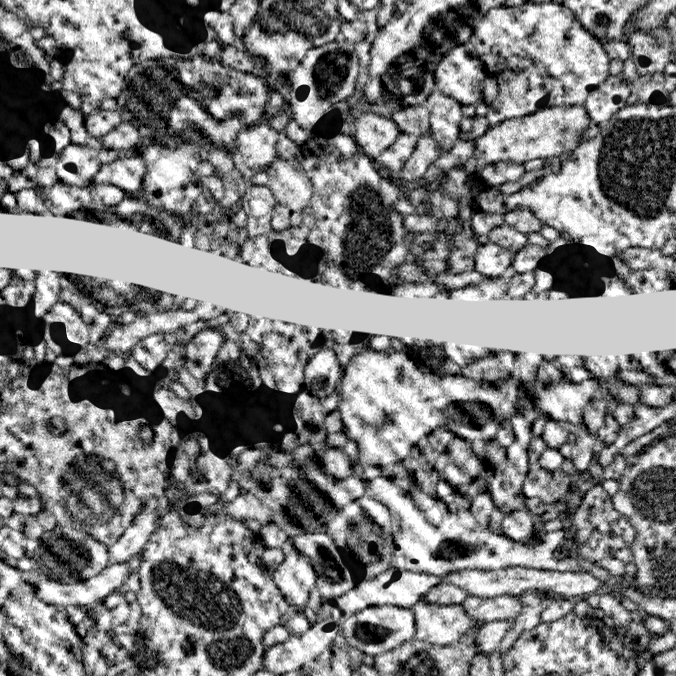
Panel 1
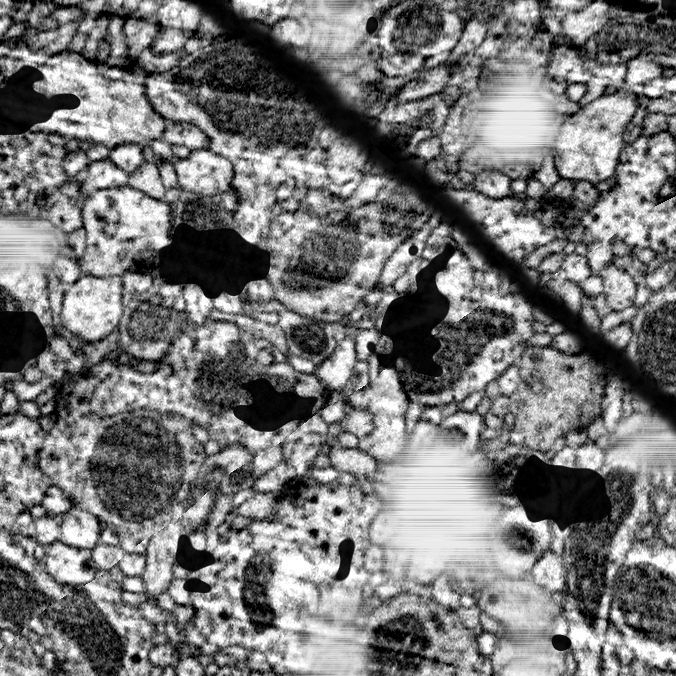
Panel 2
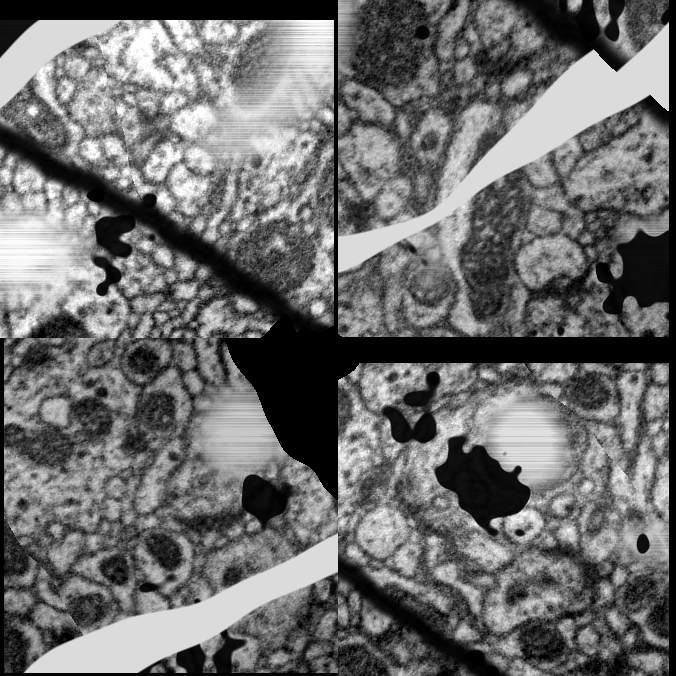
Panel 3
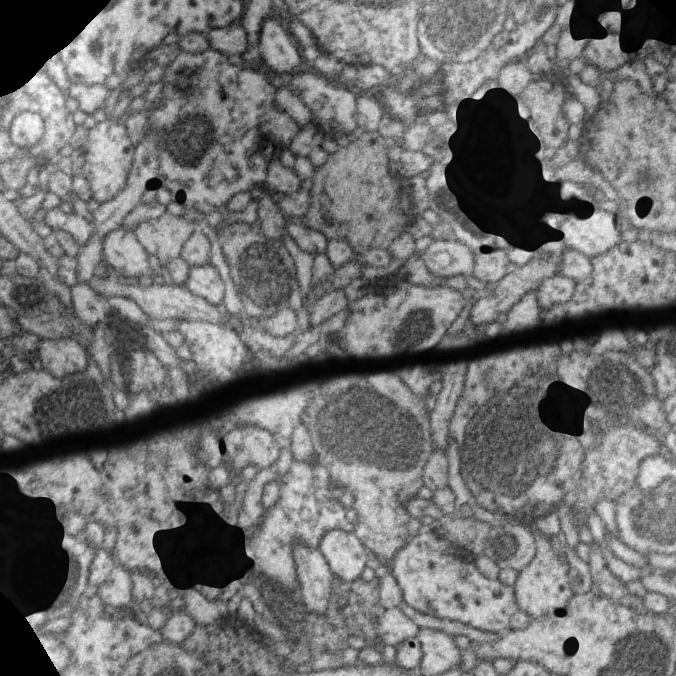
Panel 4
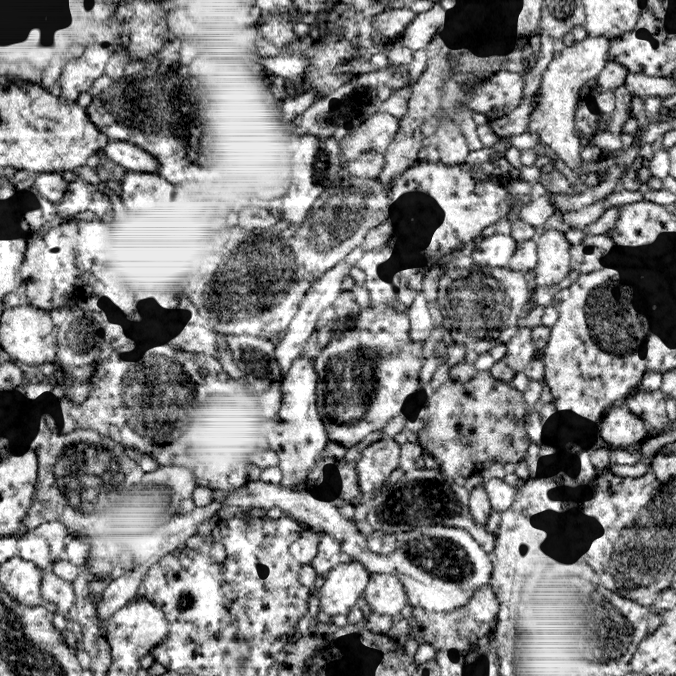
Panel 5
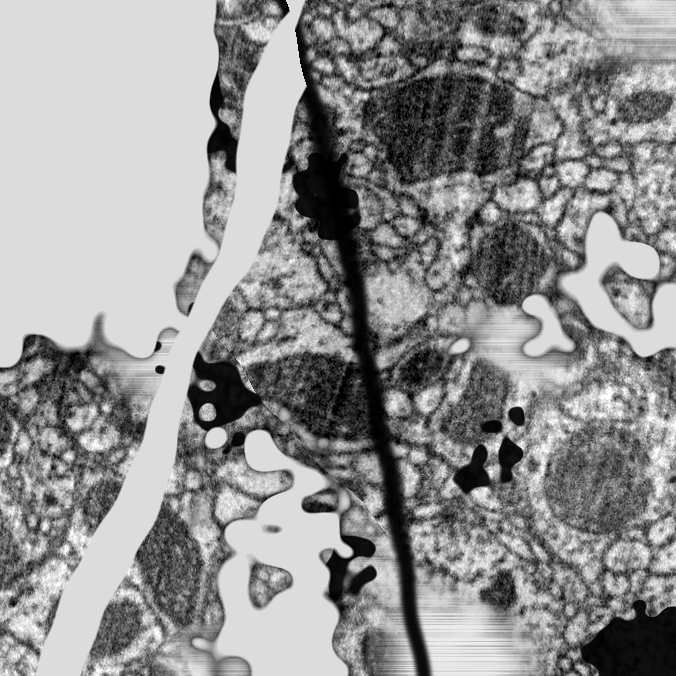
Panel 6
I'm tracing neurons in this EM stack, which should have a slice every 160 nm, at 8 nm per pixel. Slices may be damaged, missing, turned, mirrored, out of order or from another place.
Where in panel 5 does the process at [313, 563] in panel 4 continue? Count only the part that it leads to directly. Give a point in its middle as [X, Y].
[131, 158]

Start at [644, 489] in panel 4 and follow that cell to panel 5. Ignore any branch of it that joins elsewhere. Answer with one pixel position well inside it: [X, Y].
[10, 493]

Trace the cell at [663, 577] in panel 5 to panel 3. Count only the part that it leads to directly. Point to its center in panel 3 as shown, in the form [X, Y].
[279, 272]

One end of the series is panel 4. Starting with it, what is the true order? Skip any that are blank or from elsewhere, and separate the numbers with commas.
4, 5, 2, 6, 3, 1

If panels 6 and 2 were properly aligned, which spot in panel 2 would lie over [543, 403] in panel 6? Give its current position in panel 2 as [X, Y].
[185, 381]

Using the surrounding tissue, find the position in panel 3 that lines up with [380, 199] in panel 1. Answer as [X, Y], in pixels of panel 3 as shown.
[560, 61]

